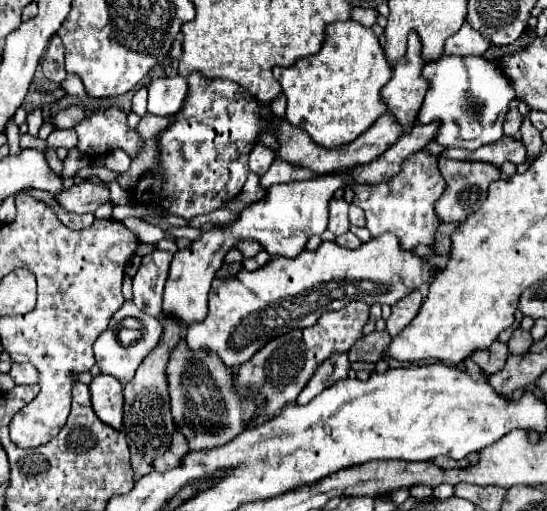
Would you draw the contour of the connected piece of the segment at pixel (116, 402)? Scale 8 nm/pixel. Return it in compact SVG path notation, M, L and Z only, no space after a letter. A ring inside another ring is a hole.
M94 376L90 384L92 408L102 422L120 430L122 428L122 384L114 376Z

